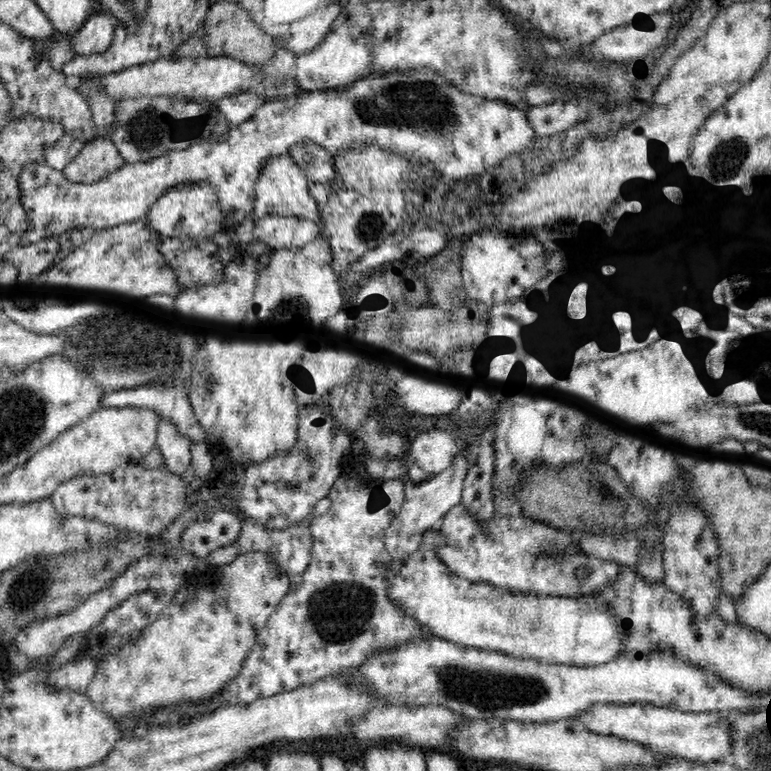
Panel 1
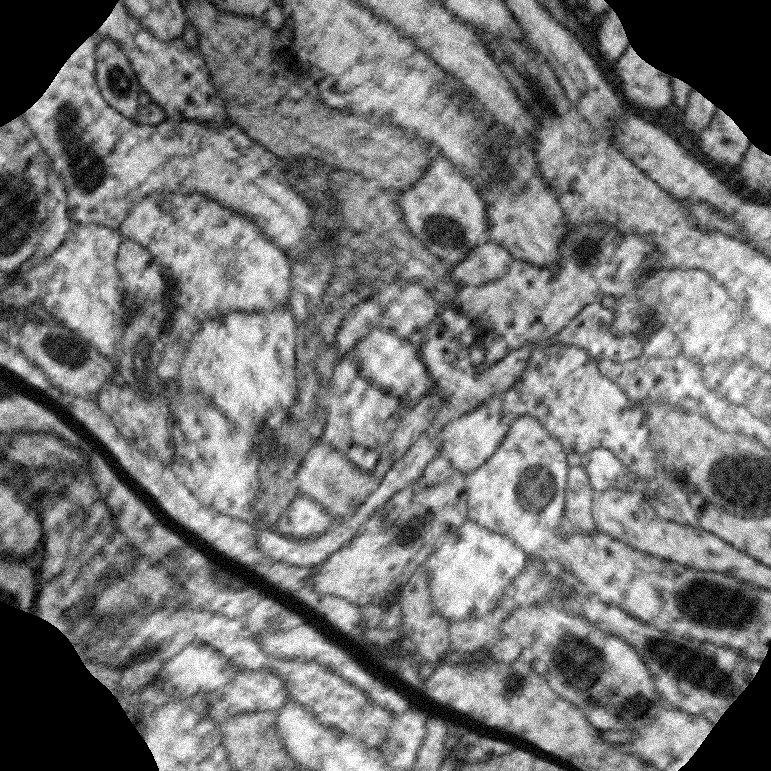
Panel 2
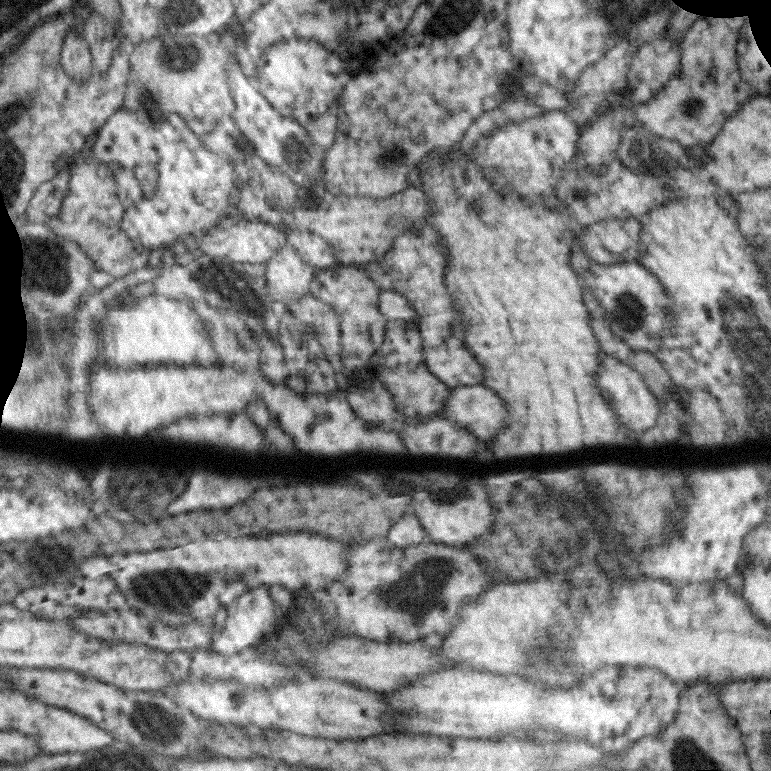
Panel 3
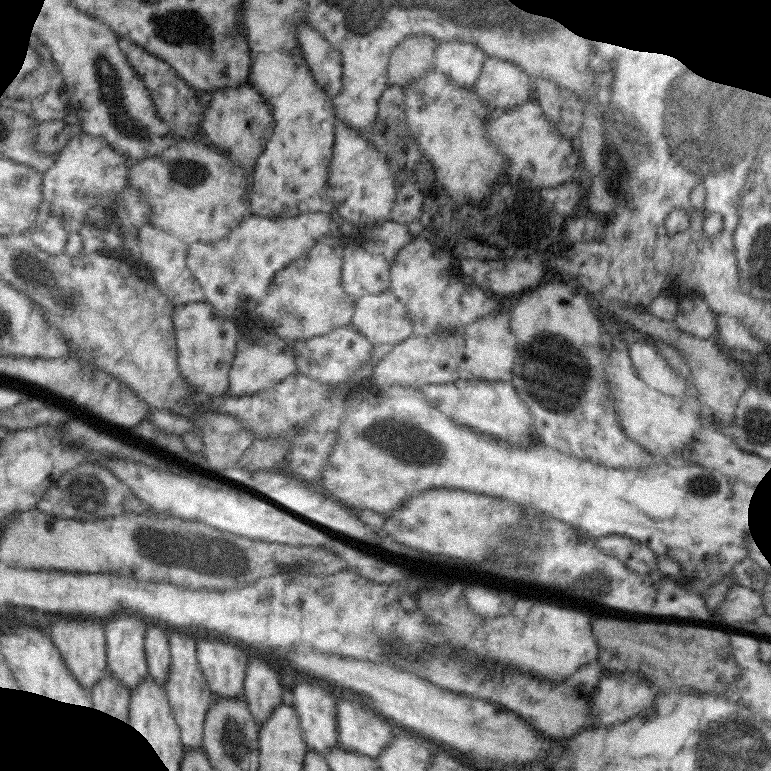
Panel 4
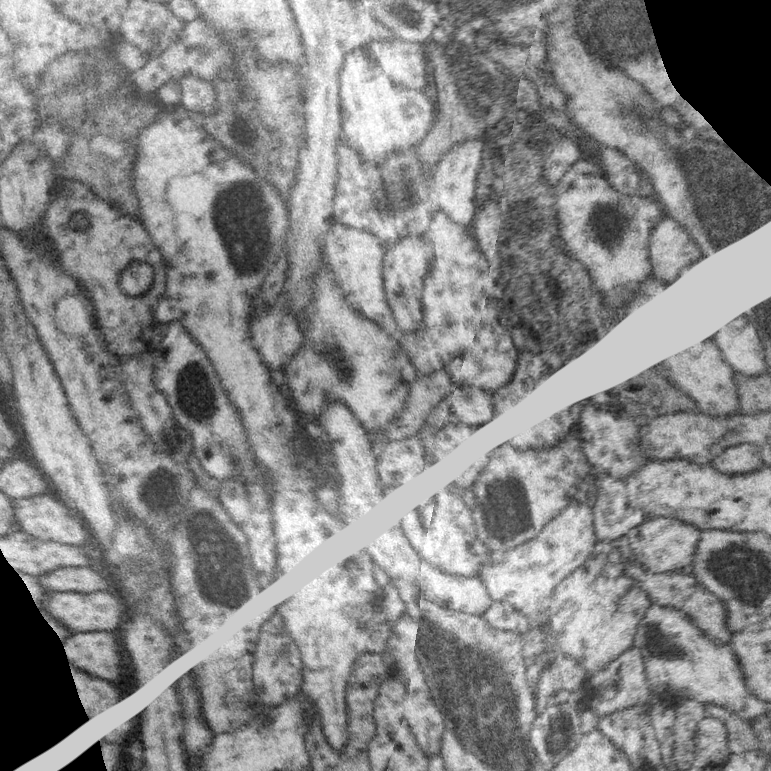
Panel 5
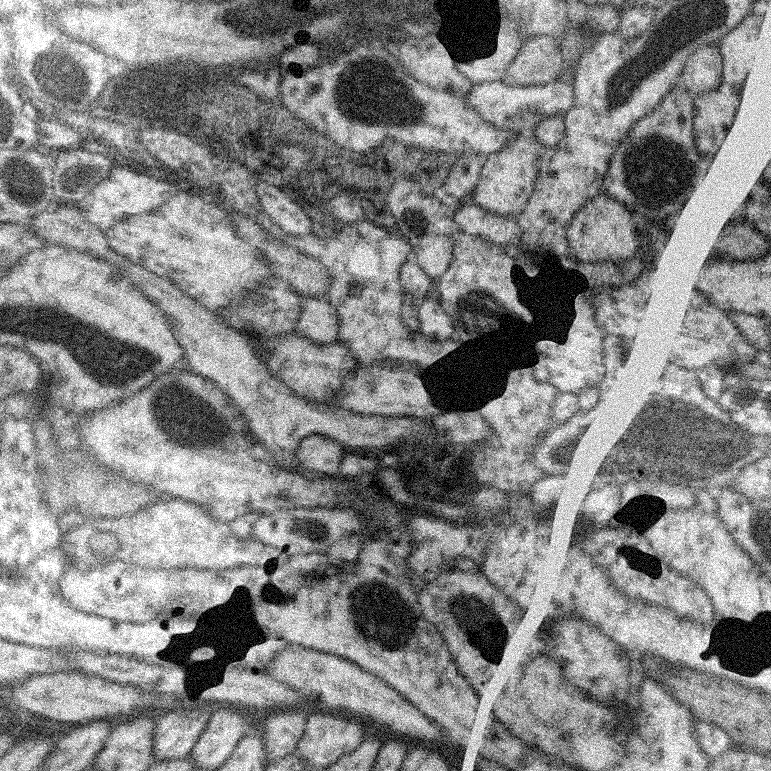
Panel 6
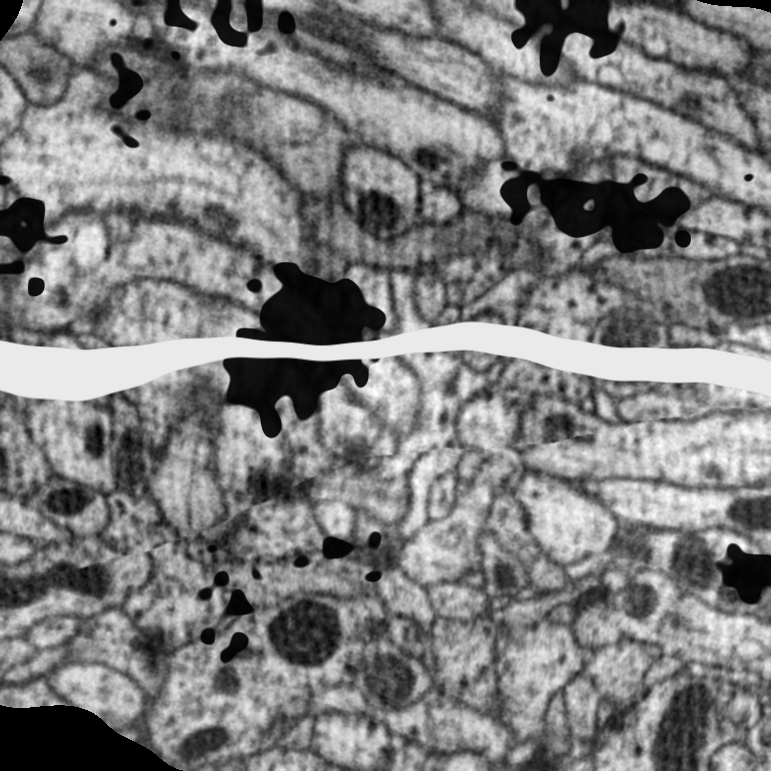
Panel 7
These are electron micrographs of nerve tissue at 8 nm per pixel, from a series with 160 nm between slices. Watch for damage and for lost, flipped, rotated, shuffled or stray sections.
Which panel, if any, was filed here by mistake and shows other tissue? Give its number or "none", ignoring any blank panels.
none

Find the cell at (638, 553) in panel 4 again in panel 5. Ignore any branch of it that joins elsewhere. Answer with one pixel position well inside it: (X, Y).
(197, 95)

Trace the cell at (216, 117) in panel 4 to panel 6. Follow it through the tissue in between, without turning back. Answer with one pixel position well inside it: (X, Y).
(605, 230)

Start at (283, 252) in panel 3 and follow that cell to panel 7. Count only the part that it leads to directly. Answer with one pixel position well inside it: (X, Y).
(444, 549)

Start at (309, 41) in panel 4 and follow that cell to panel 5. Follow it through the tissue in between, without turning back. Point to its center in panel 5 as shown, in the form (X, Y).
(744, 457)

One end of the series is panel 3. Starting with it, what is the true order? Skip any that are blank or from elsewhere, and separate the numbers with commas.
3, 7, 2, 1, 6, 5, 4

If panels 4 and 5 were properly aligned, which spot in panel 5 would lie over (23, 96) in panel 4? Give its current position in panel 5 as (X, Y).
(676, 745)

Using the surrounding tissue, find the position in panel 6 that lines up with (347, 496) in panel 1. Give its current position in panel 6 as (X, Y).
(403, 500)

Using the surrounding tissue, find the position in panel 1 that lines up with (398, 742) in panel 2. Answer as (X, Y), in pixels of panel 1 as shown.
(131, 138)

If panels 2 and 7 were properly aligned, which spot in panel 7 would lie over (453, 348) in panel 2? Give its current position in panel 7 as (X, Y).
(419, 314)

